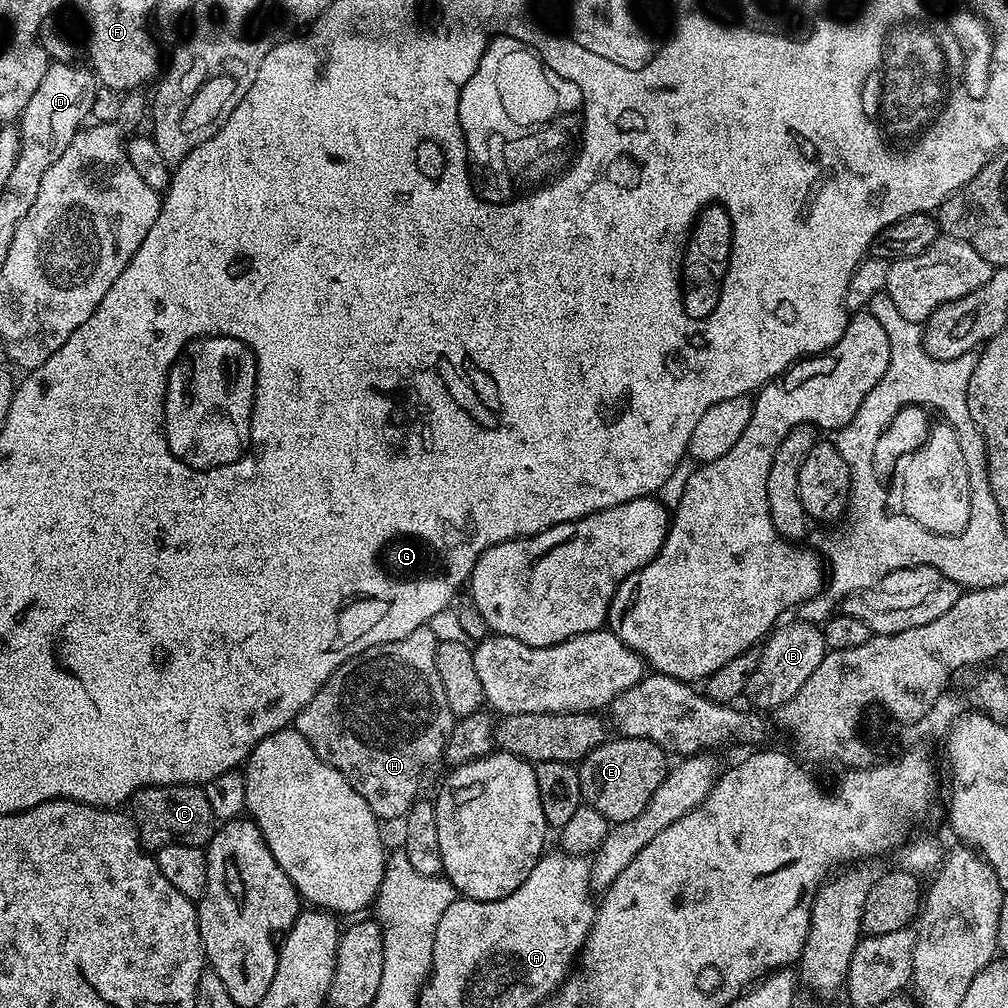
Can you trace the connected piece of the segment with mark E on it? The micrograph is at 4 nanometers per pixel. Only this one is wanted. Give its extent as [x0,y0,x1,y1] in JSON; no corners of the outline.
[579,735,669,825]

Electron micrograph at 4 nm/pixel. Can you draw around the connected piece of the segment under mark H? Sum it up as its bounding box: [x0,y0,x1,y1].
[294,626,454,822]

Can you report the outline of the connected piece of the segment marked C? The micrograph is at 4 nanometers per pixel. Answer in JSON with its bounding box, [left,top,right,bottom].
[130,784,218,850]

